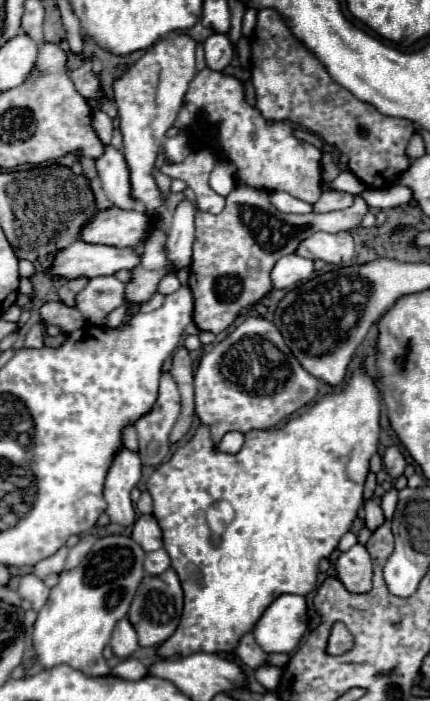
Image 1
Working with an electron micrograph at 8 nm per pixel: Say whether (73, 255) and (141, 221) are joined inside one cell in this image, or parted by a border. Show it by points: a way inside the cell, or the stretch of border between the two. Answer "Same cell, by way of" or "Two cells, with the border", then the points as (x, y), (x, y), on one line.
Two cells, with the border (79, 239), (82, 240), (82, 242), (87, 242), (90, 244), (103, 244), (106, 246), (115, 246), (116, 248), (138, 248)

